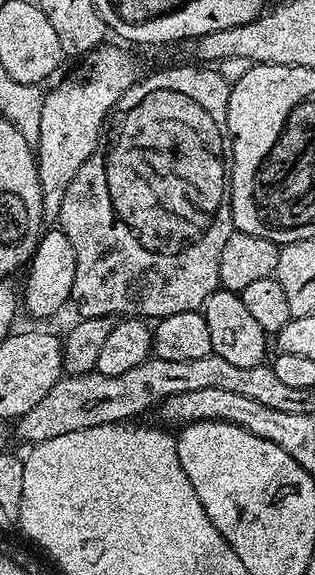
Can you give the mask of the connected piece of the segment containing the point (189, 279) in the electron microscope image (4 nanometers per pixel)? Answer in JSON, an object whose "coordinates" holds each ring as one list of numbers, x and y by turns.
{"coordinates":[[196,66,200,68,164,68,161,72,156,72,153,76,137,79,136,83,131,84,124,92,120,100,113,106,112,111,107,115,107,121,100,133,99,144,93,150,77,173,74,174,73,181,66,188,65,197,62,198,61,212,58,219,58,227,61,232,70,238,70,246,74,246,74,258,76,259,76,269,74,270,74,286,72,287,71,303,76,304,81,317,85,316,110,316,113,318,163,318,170,314,182,314,183,312,199,312,204,307,204,303,210,299,220,288,220,279,218,278,218,262,222,255,222,249,226,247,226,238,234,231,232,223,232,185,230,183,230,137,228,135,228,94,230,86,222,78,222,74,212,66]]}

